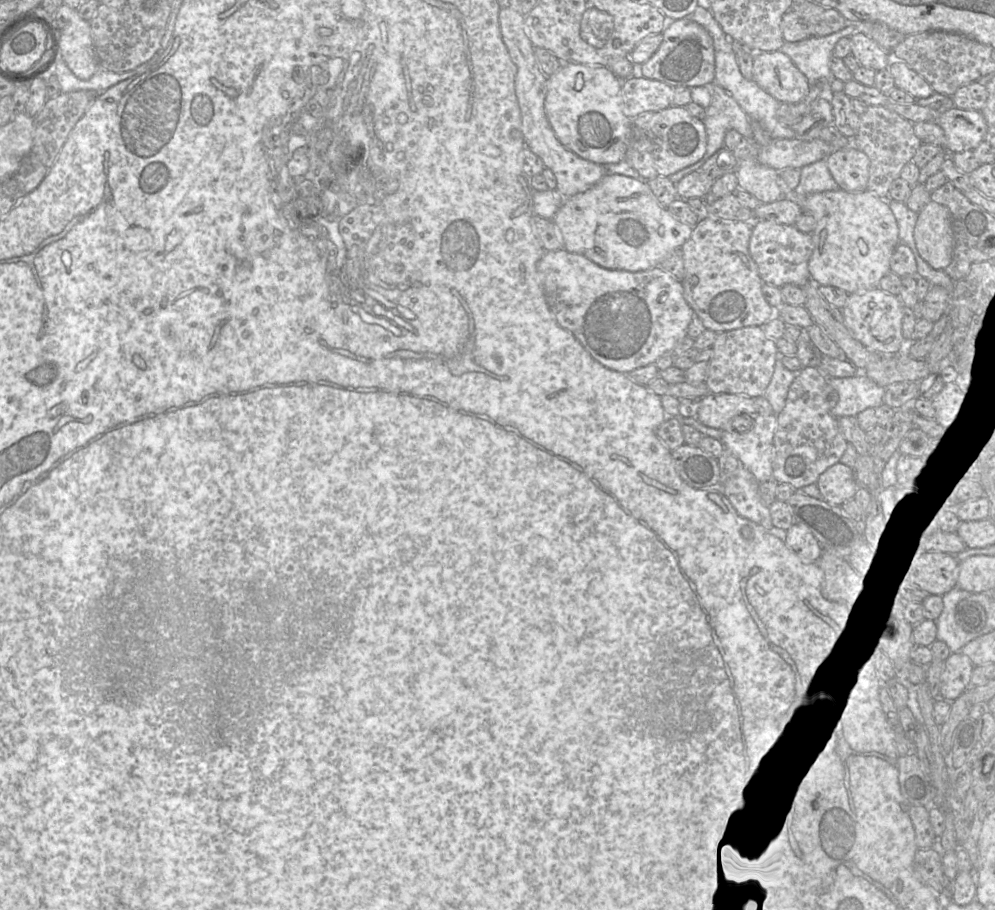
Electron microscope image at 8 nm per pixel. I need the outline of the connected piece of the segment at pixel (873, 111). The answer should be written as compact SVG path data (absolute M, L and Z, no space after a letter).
M870 105L859 116L859 129L851 140L851 145L864 152L869 158L867 190L888 201L891 183L900 177L903 167L912 161L922 142L914 133L913 123L884 106Z

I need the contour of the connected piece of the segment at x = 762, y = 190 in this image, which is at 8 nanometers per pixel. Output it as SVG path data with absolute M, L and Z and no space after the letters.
M755 157L740 160L735 174L738 188L750 193L761 203L775 202L784 196L777 184L777 170L762 165Z

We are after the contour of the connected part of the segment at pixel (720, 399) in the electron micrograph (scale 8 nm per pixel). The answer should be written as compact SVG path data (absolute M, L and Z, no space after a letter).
M709 393L701 398L696 417L707 427L732 432L734 417L756 413L755 399L748 396Z

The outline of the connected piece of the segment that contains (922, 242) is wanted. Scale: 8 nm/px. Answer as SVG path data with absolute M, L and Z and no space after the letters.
M930 201L918 213L914 240L921 257L936 270L945 270L952 261L953 230L949 210Z

